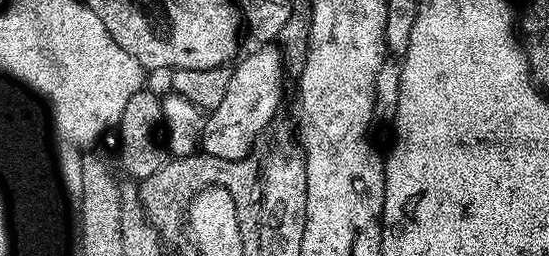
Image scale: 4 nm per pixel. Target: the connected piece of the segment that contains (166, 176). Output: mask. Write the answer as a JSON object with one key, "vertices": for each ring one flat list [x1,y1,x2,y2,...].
{"vertices":[[202,153,178,158,167,158,162,167,147,179,137,184,138,202,154,228,164,229,179,222,184,208,195,194,208,186,223,187,236,205,236,217,243,233,254,233,258,229,258,219,262,215,262,181,259,168,250,161,239,162,236,159,216,159]]}

